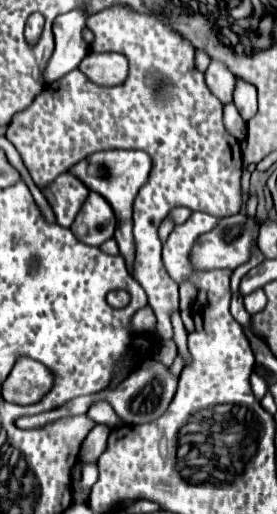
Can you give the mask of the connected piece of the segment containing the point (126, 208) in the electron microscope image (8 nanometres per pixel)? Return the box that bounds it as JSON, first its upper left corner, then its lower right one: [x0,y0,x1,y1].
[68,150,152,272]

